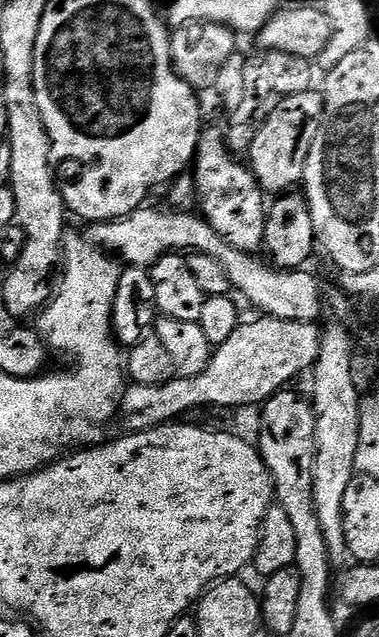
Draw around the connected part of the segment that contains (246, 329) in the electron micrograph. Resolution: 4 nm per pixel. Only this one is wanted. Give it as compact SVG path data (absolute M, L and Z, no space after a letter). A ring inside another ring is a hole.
M257 316L257 321L245 320L226 339L226 343L215 346L211 350L212 358L206 361L202 375L181 377L179 375L164 385L137 385L129 384L125 388L118 406L119 412L124 413L125 430L145 433L148 429L156 429L159 425L176 423L181 420L183 413L192 413L195 409L244 409L247 405L263 406L281 389L291 386L292 380L299 373L307 374L315 365L320 354L319 324L311 321L287 321L277 317Z

